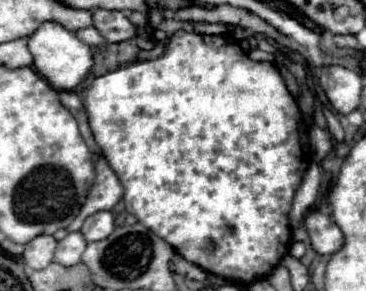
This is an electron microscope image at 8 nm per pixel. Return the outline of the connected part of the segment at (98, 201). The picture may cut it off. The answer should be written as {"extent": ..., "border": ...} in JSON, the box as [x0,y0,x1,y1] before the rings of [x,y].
{"extent":[68,158,122,232],"border":[[[98,158],[98,162],[94,164],[94,172],[96,172],[96,180],[90,188],[90,194],[88,194],[78,218],[74,218],[74,222],[68,226],[68,232],[80,230],[82,222],[94,212],[112,210],[118,204],[118,200],[122,198],[122,184],[104,158]]]}

